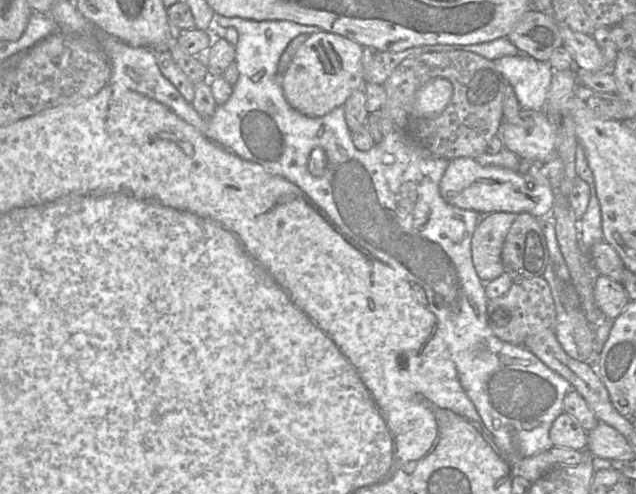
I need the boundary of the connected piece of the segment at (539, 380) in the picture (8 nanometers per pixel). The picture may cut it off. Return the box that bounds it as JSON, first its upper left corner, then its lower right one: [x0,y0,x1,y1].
[90,17,575,458]

